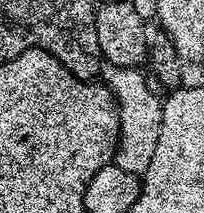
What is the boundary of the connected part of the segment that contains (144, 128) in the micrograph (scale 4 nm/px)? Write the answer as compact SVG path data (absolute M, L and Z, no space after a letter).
M136 68L106 69L105 83L115 95L119 108L119 142L115 145L113 163L121 170L142 177L143 171L153 162L153 150L157 150L157 134L161 126L163 106L160 97L155 97L143 80L143 72Z

